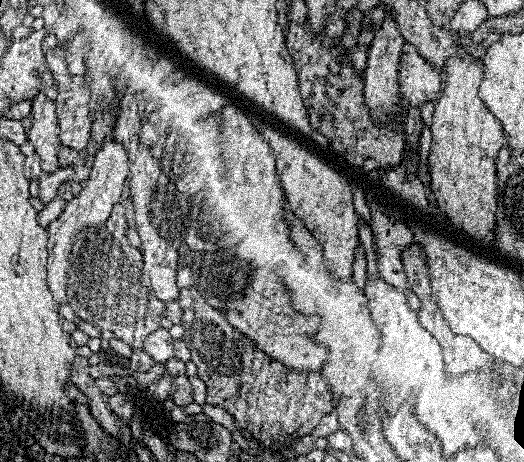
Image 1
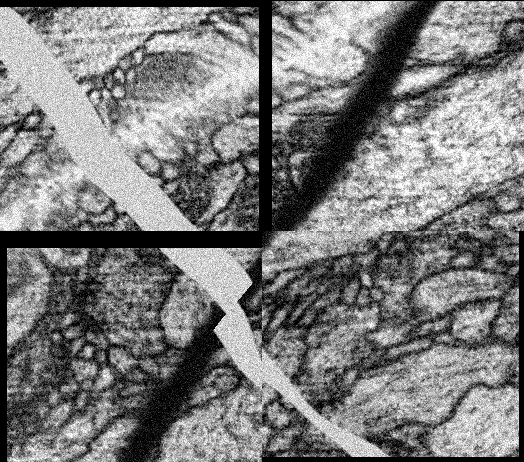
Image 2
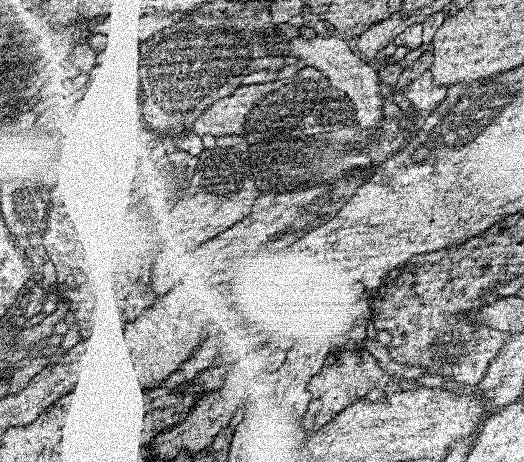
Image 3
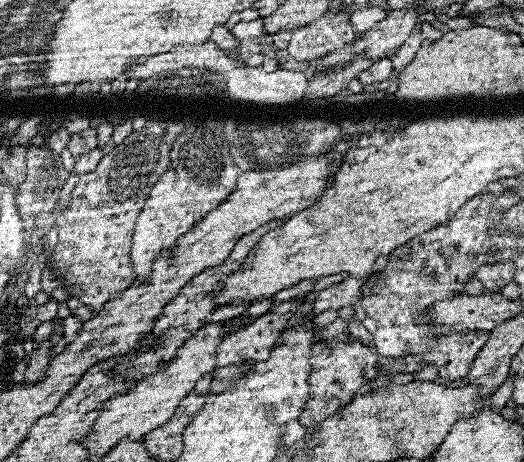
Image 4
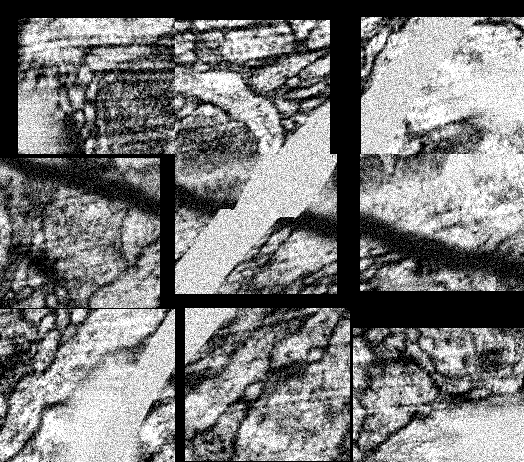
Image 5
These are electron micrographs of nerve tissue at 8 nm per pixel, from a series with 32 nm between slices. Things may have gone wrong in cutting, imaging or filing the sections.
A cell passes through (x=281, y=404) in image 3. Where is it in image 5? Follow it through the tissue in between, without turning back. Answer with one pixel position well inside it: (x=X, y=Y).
(x=292, y=433)

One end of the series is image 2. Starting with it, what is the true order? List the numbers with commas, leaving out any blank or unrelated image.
2, 1, 4, 5, 3

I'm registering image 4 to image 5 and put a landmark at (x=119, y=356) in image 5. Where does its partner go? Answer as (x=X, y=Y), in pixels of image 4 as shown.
(x=108, y=365)

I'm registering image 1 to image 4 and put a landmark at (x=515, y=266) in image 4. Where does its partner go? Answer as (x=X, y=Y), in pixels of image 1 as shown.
(x=355, y=4)

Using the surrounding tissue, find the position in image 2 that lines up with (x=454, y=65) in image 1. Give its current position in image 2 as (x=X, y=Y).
(x=492, y=353)

